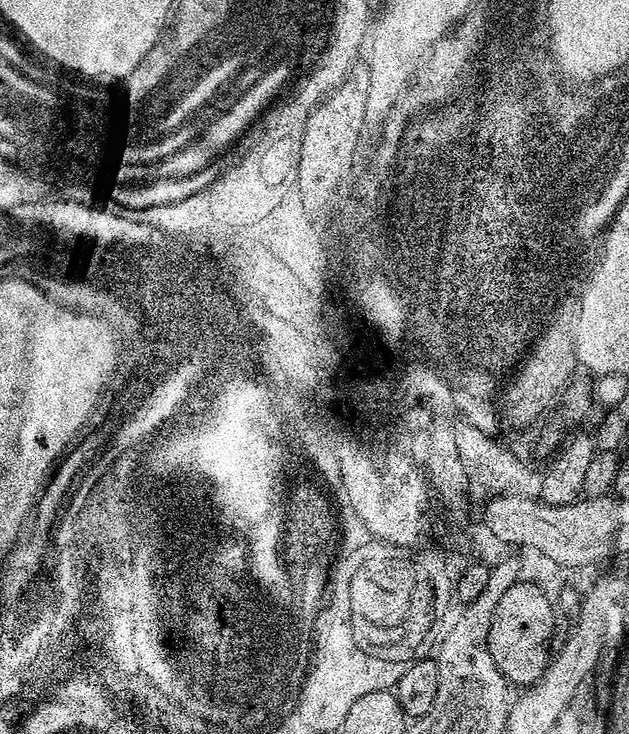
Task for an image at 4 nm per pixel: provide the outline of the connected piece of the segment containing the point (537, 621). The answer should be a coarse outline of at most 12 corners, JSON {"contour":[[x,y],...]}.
{"contour":[[522,584],[492,611],[490,658],[509,685],[548,669],[545,595]]}

